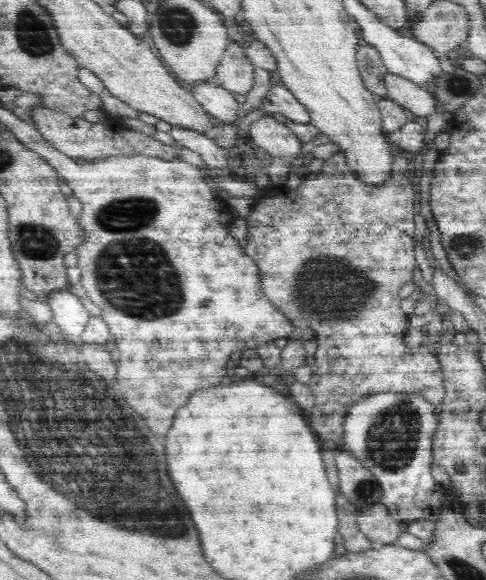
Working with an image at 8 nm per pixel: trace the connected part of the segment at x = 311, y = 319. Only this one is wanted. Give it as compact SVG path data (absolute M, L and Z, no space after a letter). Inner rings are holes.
M391 141L391 146L394 147L394 155L396 160L393 164L393 173L390 180L384 182L382 186L368 186L360 181L354 174L328 174L328 160L325 160L323 168L316 174L308 174L306 180L296 188L296 190L289 190L283 185L274 186L270 192L263 192L263 195L256 199L250 213L243 219L246 221L248 243L244 246L244 252L254 260L258 265L261 276L261 289L264 296L280 311L287 315L287 319L296 332L301 334L303 330L314 330L315 337L318 340L326 343L322 350L318 350L316 354L314 368L311 370L311 377L309 380L309 387L315 398L312 410L310 410L310 422L312 422L312 430L316 432L320 443L332 442L342 447L344 439L343 426L344 410L348 410L354 402L358 402L360 398L366 398L370 394L376 392L402 392L402 394L410 395L416 393L417 397L420 394L427 402L432 404L441 404L445 396L445 384L443 373L437 355L431 350L430 345L424 344L416 350L410 350L404 344L404 337L409 331L408 315L402 311L400 303L400 288L404 284L412 281L414 276L414 268L416 268L416 261L414 258L414 231L416 224L414 224L414 215L417 211L418 193L417 188L410 183L409 164L410 156L404 152L403 148L397 146L394 141Z

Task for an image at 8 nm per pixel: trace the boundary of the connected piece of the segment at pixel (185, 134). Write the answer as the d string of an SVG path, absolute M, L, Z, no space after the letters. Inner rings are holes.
M174 125L171 126L169 133L179 148L190 148L200 154L208 168L222 171L222 167L228 163L224 149L214 141L214 138Z

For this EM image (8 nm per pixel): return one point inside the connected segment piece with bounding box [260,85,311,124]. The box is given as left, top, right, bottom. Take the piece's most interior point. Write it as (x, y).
(280, 99)

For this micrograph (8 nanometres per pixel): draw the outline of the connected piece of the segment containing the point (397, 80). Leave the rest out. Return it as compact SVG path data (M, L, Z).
M389 71L384 77L384 85L387 88L386 98L409 110L411 116L429 117L436 114L436 101L425 87Z

